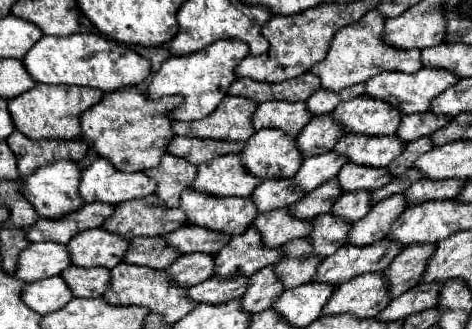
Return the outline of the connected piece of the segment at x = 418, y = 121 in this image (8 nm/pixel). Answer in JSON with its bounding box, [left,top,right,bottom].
[396,112,454,142]

